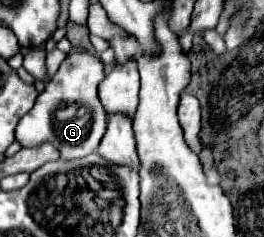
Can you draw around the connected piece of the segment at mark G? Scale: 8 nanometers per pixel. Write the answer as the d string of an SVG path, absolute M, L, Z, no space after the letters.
M88 50L68 54L66 60L60 64L58 72L46 84L44 92L38 94L34 108L28 114L24 114L22 120L18 122L16 140L24 148L50 142L60 150L64 160L84 158L86 154L90 154L98 146L106 130L106 110L98 98L98 82L102 78L104 64L98 56L90 54Z

